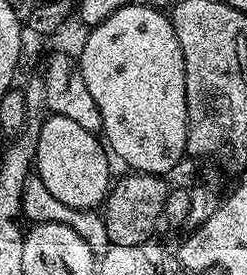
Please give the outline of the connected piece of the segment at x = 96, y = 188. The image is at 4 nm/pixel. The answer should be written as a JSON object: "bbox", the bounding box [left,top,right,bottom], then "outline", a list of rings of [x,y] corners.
{"bbox":[33,114,112,211],"outline":[[[49,114],[41,126],[33,164],[37,175],[39,171],[40,181],[43,182],[42,190],[77,211],[98,208],[112,190],[111,163],[107,160],[108,152],[104,144],[101,139],[99,144],[98,138],[100,136],[96,132],[86,131],[68,117]]]}

